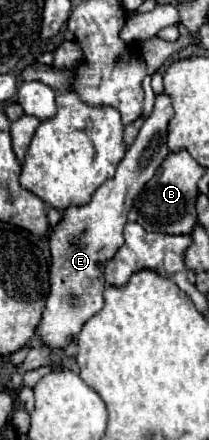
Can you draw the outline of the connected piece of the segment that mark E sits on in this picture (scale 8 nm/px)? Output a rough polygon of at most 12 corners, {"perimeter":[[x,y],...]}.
{"perimeter":[[158,95],[136,141],[86,205],[50,233],[38,335],[76,341],[104,305],[104,267],[134,197],[166,159]]}

